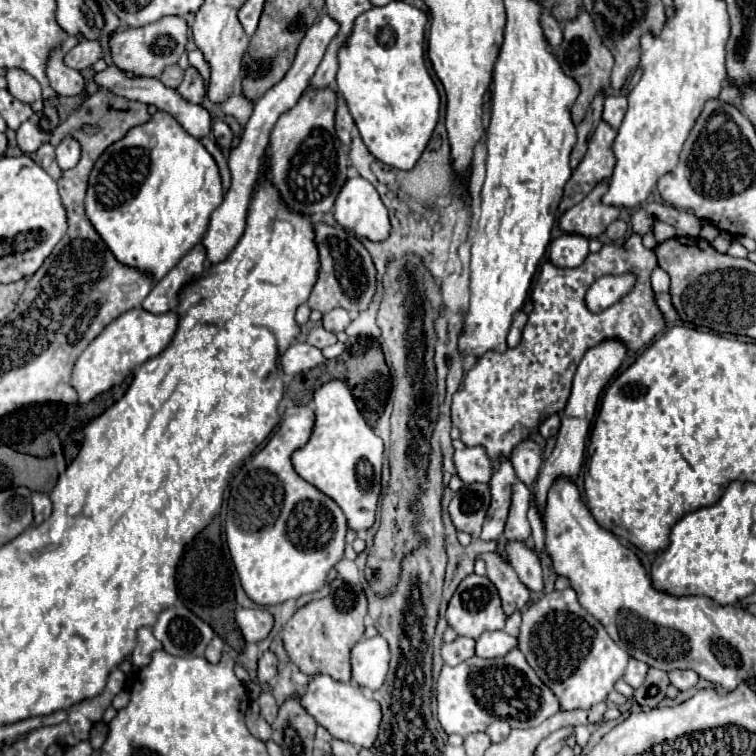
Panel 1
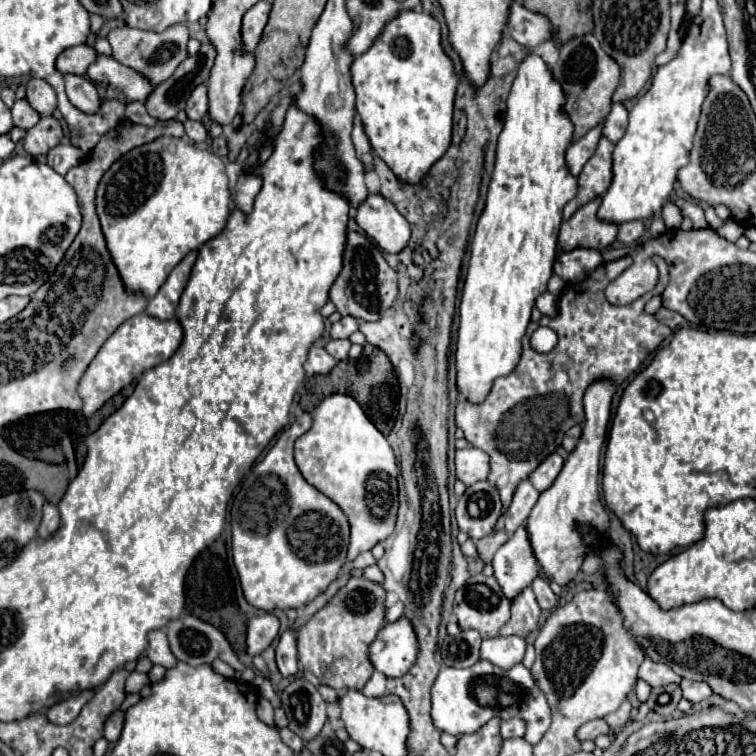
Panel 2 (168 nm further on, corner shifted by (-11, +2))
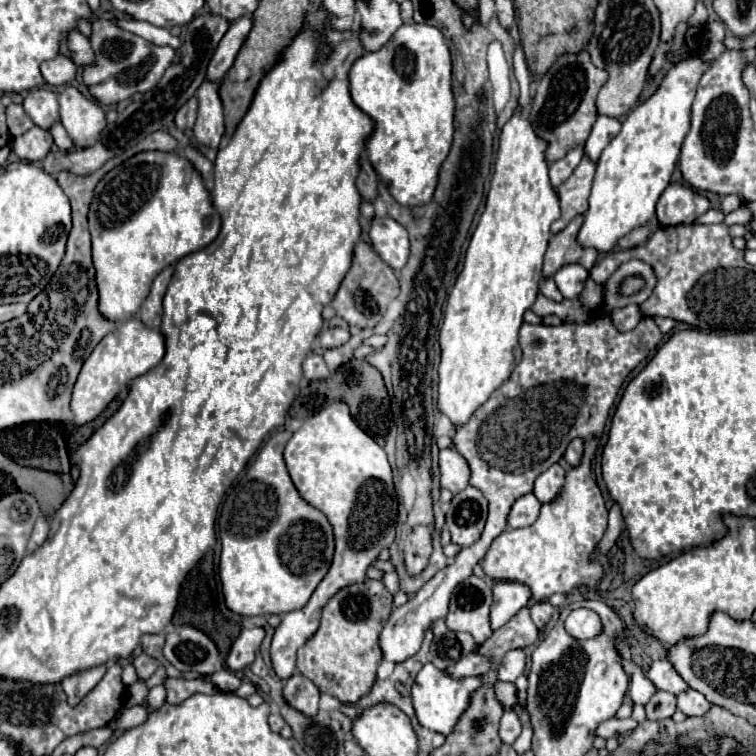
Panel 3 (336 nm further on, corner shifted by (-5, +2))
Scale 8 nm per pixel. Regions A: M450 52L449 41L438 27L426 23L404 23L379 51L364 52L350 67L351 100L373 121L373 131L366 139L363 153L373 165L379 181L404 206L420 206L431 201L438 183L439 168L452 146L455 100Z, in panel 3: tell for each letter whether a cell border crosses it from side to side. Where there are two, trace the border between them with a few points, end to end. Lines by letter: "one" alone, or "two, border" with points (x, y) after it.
A: one

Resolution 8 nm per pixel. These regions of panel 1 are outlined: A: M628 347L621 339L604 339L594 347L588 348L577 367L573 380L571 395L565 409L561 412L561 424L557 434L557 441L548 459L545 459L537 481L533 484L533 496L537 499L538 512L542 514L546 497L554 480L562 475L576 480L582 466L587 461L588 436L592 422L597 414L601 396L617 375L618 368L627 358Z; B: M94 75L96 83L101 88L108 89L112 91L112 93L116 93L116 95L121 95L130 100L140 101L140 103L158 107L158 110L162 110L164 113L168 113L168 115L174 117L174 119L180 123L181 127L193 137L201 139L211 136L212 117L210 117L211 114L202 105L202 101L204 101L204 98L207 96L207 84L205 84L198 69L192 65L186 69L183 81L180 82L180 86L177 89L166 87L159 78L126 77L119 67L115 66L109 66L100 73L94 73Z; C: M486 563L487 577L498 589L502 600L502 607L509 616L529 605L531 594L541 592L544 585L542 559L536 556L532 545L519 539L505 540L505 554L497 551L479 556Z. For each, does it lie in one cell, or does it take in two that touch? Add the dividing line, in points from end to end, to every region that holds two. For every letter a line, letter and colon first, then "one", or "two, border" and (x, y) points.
A: one
B: two, border (177, 89), (182, 96), (191, 102), (201, 104)
C: two, border (505, 554), (506, 560), (513, 568), (517, 577), (532, 592)

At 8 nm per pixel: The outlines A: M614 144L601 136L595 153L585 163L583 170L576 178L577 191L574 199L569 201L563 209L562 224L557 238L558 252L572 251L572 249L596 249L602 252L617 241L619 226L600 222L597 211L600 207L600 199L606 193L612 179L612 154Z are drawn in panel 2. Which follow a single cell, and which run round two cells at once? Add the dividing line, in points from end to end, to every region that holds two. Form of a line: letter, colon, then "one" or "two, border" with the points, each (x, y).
A: two, border (601, 197), (593, 198), (583, 204), (569, 218), (562, 222)

